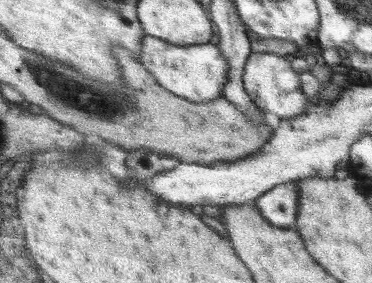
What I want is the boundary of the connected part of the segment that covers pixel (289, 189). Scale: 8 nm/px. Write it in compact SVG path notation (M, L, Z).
M294 181L271 188L254 202L266 220L276 227L294 227L298 215L298 187Z

